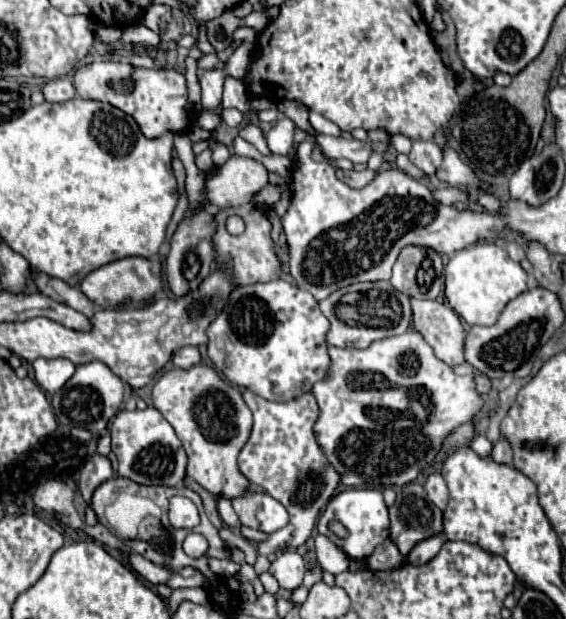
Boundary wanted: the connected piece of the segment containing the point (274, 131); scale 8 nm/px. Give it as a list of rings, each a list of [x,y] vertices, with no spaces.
[[[283,118],[283,122],[277,122],[265,136],[267,146],[273,154],[289,154],[295,146],[293,142],[293,128],[295,124],[289,118]]]

